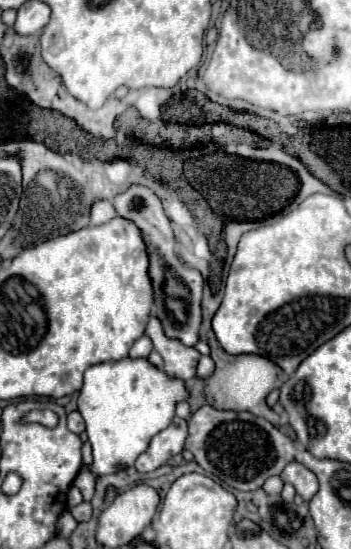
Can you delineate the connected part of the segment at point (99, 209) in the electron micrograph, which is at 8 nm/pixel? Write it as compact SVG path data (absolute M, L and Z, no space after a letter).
M96 201L92 205L92 219L90 219L92 225L104 225L106 221L110 221L114 217L116 217L116 209L110 201Z

